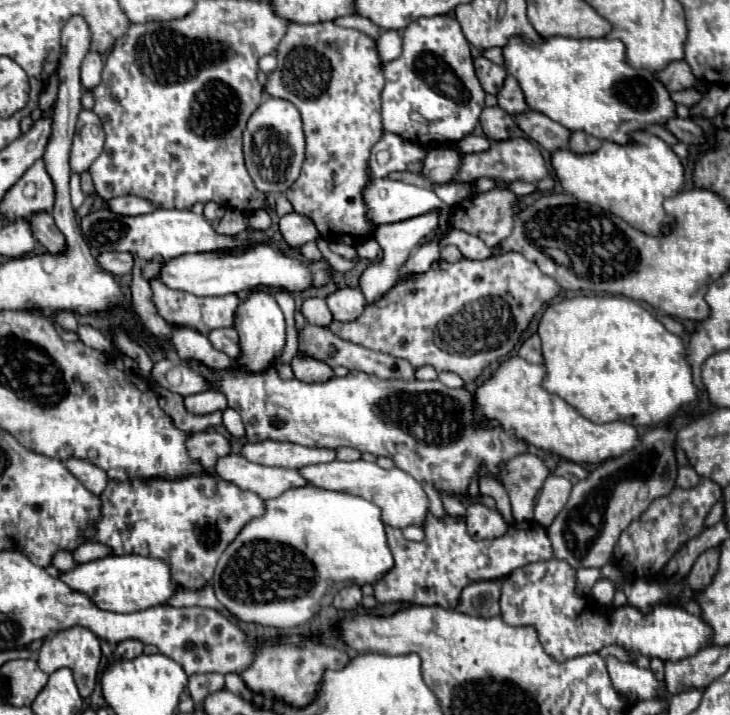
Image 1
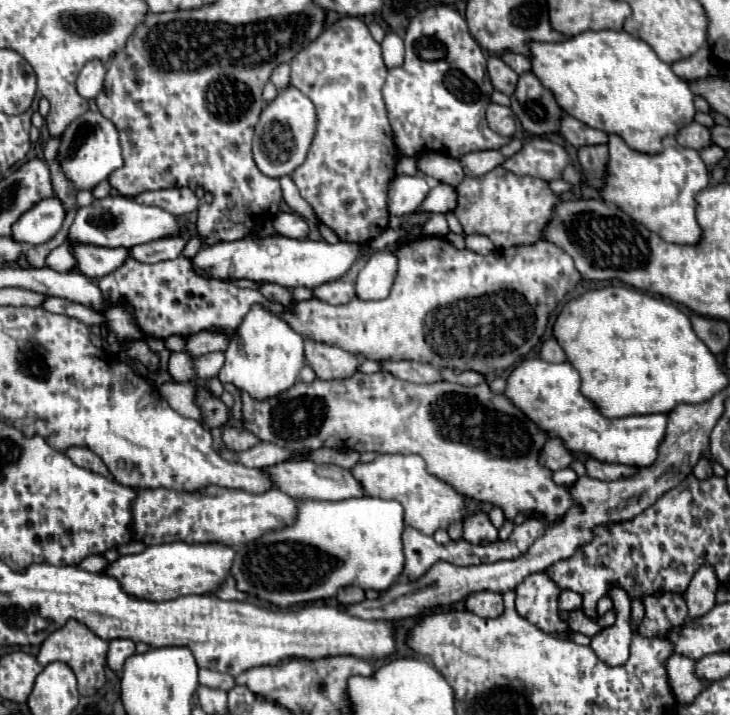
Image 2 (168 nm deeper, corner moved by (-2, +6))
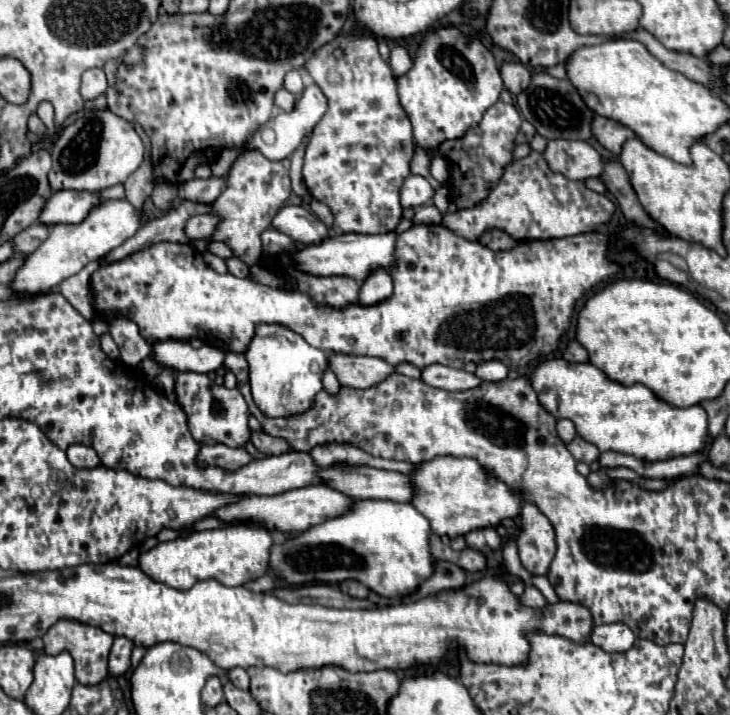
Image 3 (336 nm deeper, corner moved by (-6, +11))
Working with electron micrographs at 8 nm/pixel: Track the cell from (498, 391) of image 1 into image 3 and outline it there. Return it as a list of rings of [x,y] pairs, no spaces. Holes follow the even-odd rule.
[[[549,359],[537,365],[531,375],[541,405],[557,419],[569,417],[577,433],[597,445],[599,451],[617,451],[643,461],[665,461],[705,451],[713,437],[707,427],[707,413],[701,405],[673,407],[659,399],[649,387],[621,385],[609,379],[591,363],[569,363],[565,359]]]

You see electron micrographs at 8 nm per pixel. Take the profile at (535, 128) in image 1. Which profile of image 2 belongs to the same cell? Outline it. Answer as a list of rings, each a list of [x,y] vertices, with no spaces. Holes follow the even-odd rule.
[[[561,116],[561,124],[559,124],[559,136],[579,148],[579,146],[585,146],[585,144],[605,144],[607,142],[607,134],[601,132],[601,130],[593,130],[589,126],[585,126],[583,122],[579,122],[577,118],[573,116]]]

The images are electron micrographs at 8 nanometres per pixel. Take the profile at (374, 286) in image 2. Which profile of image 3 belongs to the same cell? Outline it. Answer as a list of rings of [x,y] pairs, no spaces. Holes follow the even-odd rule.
[[[377,269],[373,271],[367,281],[361,285],[359,291],[359,303],[369,307],[369,305],[377,305],[385,299],[389,299],[393,295],[393,283],[391,283],[391,275],[385,269]]]

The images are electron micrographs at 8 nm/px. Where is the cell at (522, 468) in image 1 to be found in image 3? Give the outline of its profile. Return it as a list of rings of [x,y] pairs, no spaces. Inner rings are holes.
[[[575,437],[569,445],[567,445],[567,449],[569,449],[569,453],[575,457],[575,461],[583,461],[583,463],[593,463],[593,461],[597,461],[599,459],[599,455],[601,455],[601,451],[595,447],[595,445],[591,445],[591,443],[587,443],[583,437]]]

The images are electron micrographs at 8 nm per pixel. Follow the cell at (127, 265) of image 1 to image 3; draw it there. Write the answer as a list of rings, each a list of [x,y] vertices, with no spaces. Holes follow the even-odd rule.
[[[195,215],[187,221],[187,235],[189,239],[207,239],[213,235],[215,227],[219,225],[219,217],[217,215]]]

